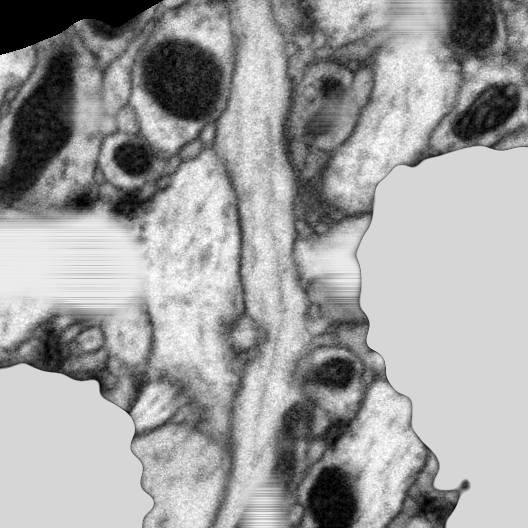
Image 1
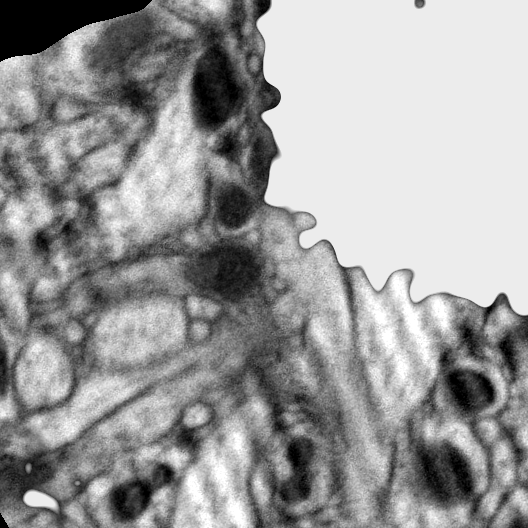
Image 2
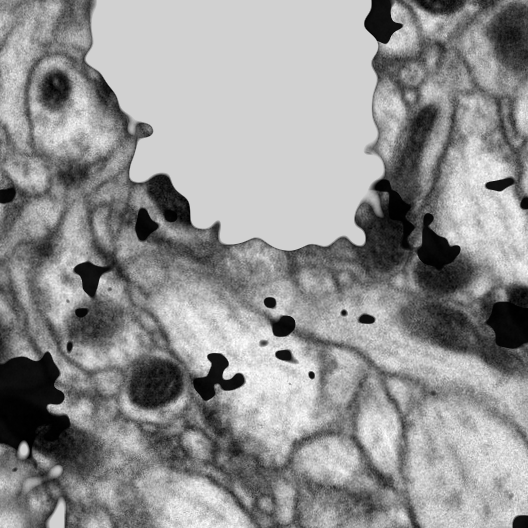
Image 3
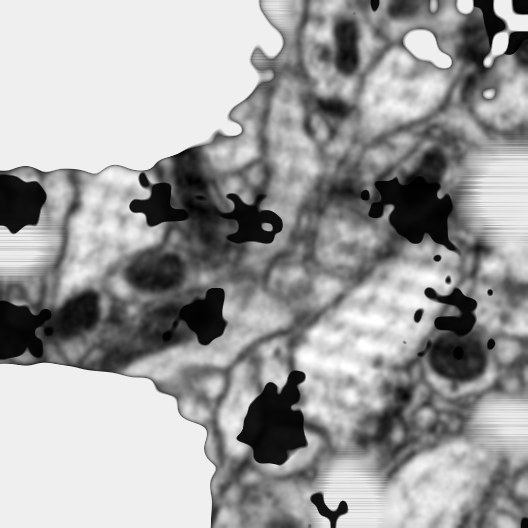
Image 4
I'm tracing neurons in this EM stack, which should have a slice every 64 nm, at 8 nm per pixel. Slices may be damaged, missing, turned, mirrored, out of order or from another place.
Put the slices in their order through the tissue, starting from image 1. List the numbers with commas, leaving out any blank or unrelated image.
1, 2, 3, 4

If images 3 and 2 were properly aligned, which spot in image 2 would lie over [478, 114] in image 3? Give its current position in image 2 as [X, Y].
[70, 252]

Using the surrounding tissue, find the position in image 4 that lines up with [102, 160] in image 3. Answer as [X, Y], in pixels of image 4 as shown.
[489, 129]

